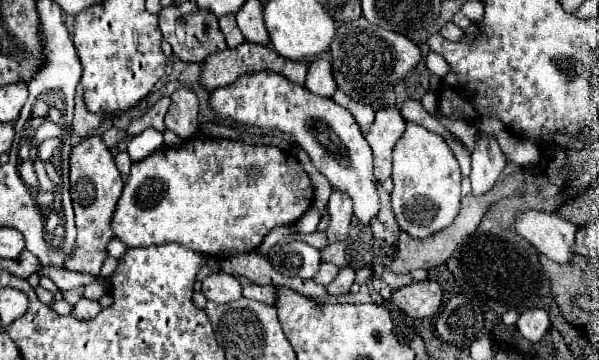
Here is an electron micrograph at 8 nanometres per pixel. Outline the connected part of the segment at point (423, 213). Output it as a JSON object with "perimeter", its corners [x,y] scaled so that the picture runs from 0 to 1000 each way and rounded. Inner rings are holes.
{"perimeter":[[[679,339],[669,389],[656,417],[656,533],[653,567],[669,639],[689,661],[713,661],[750,628],[770,567],[770,478],[760,428],[746,411],[740,378]],[[689,572],[689,578],[686,578]]]}

